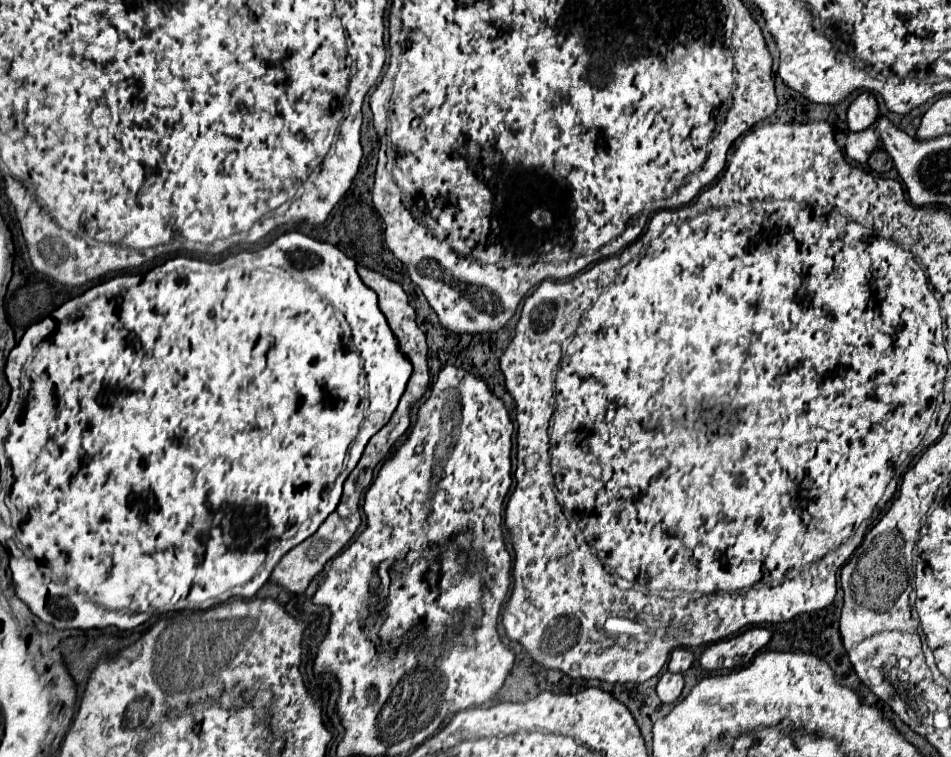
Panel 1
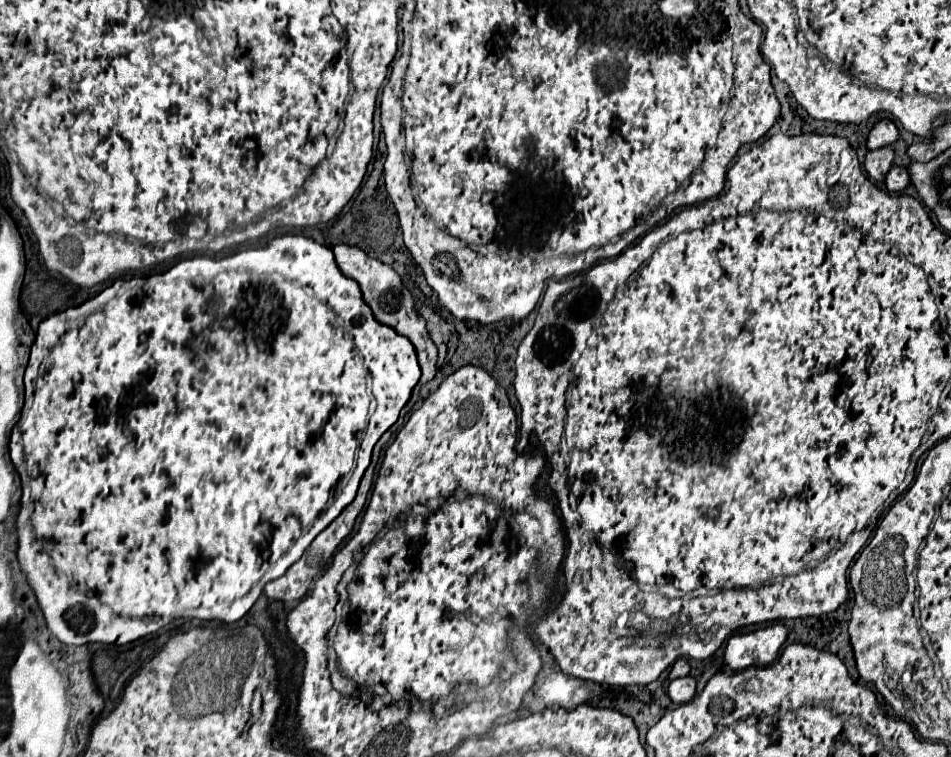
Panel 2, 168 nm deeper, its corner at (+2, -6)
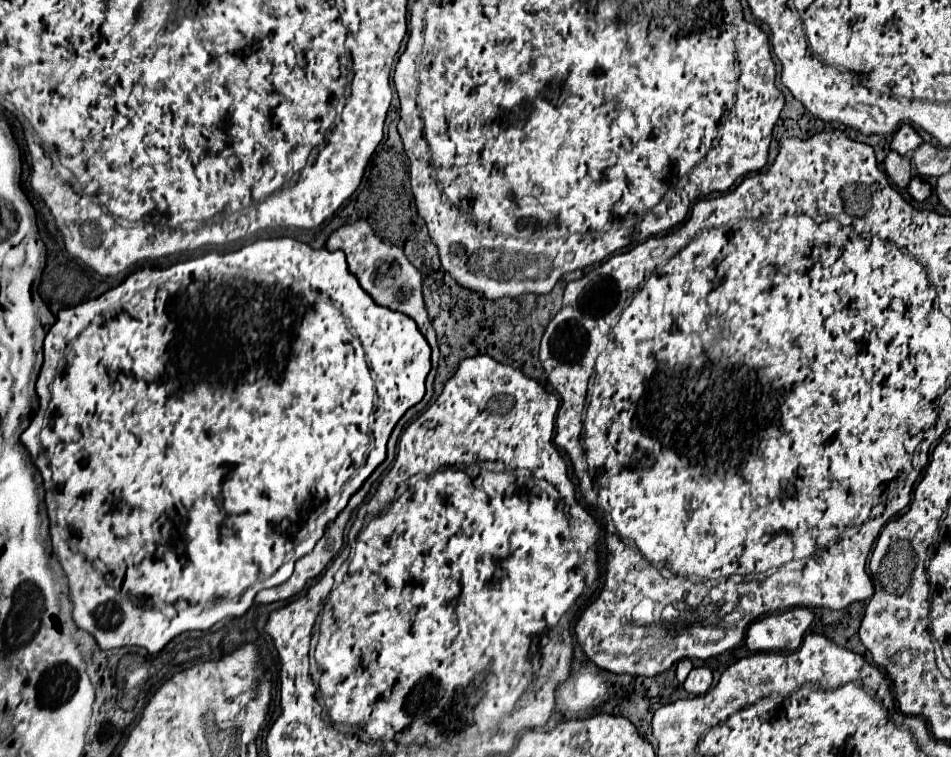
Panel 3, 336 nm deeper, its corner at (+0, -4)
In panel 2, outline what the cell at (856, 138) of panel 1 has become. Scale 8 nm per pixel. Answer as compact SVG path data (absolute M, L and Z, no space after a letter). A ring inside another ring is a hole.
M890 146L878 148L878 150L868 150L866 158L864 158L864 170L870 178L882 182L884 174L890 170L894 160L894 150Z

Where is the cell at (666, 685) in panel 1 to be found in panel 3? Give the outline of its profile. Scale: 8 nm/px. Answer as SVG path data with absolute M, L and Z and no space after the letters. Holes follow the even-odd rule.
M706 666L694 668L690 672L690 676L686 678L684 688L690 694L706 694L708 688L710 688L710 684L712 684L712 680L714 680L714 676L712 676L712 670L710 668L706 668Z

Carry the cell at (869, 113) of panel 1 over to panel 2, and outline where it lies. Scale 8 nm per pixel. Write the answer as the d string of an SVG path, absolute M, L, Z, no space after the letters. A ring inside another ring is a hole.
M878 120L868 132L866 148L876 150L880 146L890 146L896 142L896 138L898 138L898 130L896 130L894 122L892 120Z

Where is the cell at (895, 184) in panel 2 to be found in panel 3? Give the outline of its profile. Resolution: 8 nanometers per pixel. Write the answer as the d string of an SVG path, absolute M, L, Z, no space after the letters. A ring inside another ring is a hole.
M914 176L912 178L912 182L910 182L910 186L908 186L908 192L910 192L910 196L914 198L914 200L926 200L926 198L930 198L930 194L932 194L932 186L928 184L928 180L926 178L922 178L922 176Z

